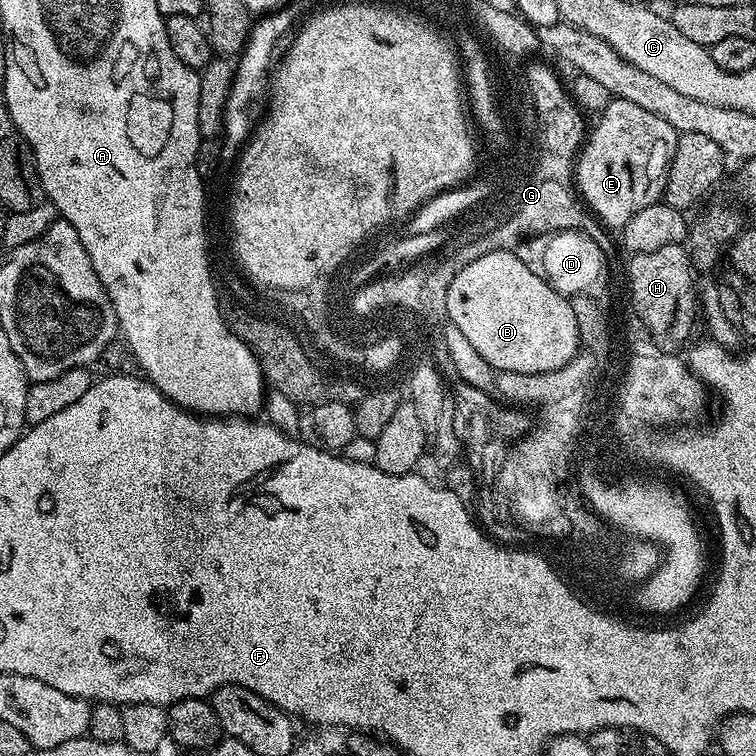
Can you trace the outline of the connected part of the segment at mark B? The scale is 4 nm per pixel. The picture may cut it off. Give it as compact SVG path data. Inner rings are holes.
M515 251L484 254L470 262L446 290L448 319L500 371L542 374L570 362L580 345L578 322L569 297L556 291L537 269L516 257Z

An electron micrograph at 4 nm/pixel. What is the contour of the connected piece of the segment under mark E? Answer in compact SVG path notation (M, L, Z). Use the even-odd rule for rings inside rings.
M612 98L604 110L599 113L600 121L596 124L596 129L589 131L586 136L586 143L583 145L582 151L579 153L578 159L574 165L574 180L579 186L579 195L582 197L583 203L594 213L597 220L609 229L623 229L626 222L630 222L630 218L634 218L634 214L638 214L638 210L642 210L646 206L657 203L664 195L664 183L668 177L668 164L672 161L672 155L676 149L676 138L678 133L670 126L670 122L662 122L662 118L658 118L658 114L650 114L650 110L642 110L642 106L634 106L634 102L626 102Z

